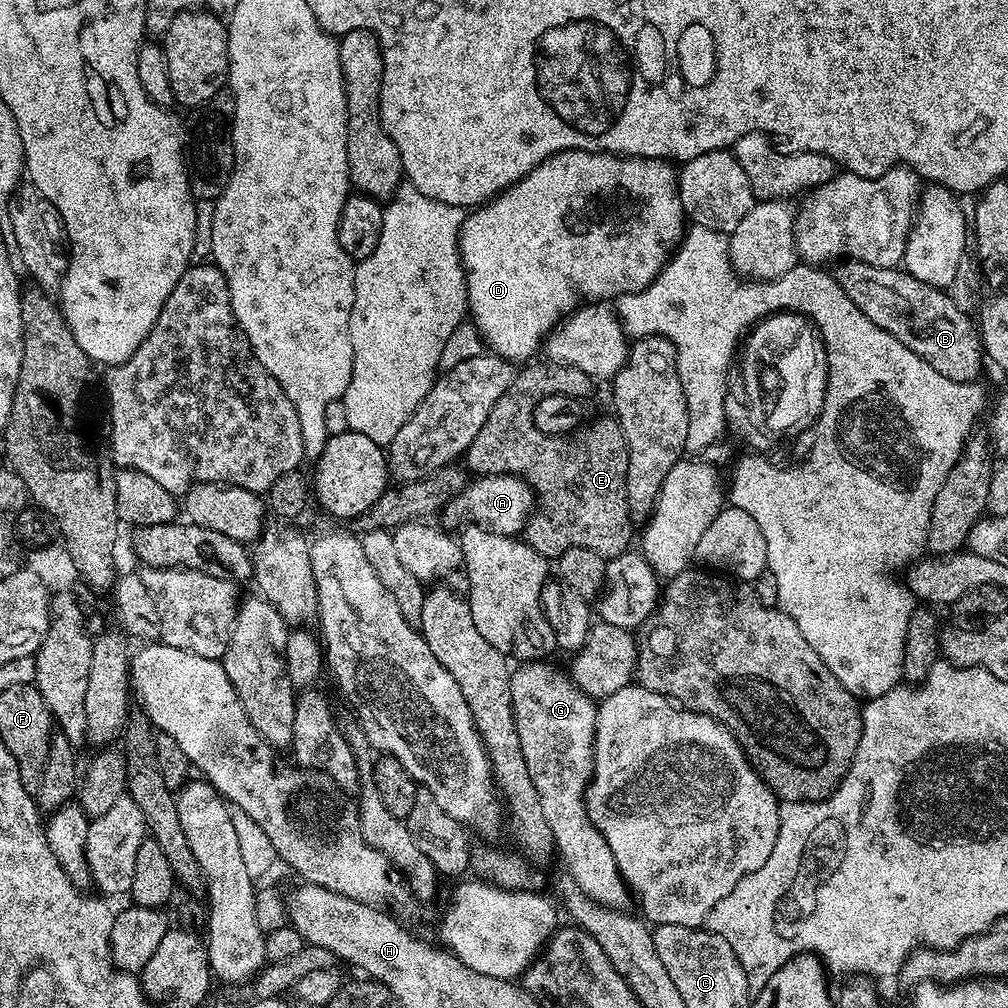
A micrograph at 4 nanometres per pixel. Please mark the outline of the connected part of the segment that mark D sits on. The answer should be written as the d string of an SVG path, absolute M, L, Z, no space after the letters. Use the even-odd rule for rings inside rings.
M566 150L554 154L538 166L534 166L534 170L530 170L530 174L523 176L517 184L512 184L499 196L492 197L488 203L471 209L464 217L464 225L460 227L460 256L464 264L465 284L468 287L468 312L471 323L483 337L483 343L495 355L513 362L531 361L536 356L535 352L541 351L548 333L561 323L562 318L576 311L576 299L580 299L580 302L608 302L626 292L640 292L646 286L650 286L650 282L654 282L654 278L664 269L664 265L684 239L685 231L686 217L675 163L645 156L615 156L612 152L586 150Z

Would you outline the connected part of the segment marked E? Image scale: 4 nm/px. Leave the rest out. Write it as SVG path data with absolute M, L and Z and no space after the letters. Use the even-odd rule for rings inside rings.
M513 384L508 387L506 394L502 394L502 398L498 398L498 402L494 406L494 410L490 410L490 418L486 418L486 426L482 426L482 430L478 430L478 438L474 438L474 442L469 446L466 453L466 468L469 473L476 476L518 476L521 480L528 481L532 487L533 493L538 497L538 503L533 507L532 514L528 518L528 523L524 525L522 539L525 544L529 544L534 551L542 554L546 558L559 558L563 552L571 548L585 548L586 550L594 550L605 558L620 556L622 553L629 551L631 542L634 540L634 532L632 536L632 527L634 521L628 512L628 499L626 498L626 474L628 473L628 443L624 437L624 432L620 429L619 420L611 415L604 416L601 420L596 420L592 425L587 425L588 430L579 431L571 438L562 436L547 436L542 434L542 430L538 430L538 426L534 426L534 414L528 416L528 408L534 408L532 404L528 404L528 392L520 392L518 386Z

